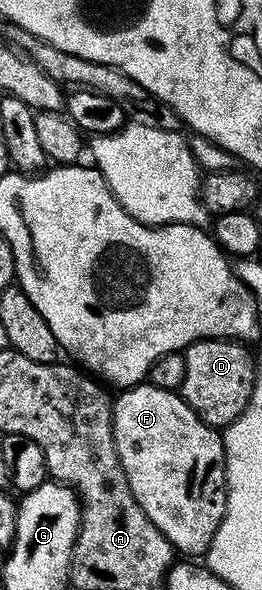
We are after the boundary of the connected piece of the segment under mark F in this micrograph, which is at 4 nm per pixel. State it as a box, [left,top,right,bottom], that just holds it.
[111,382,227,558]

